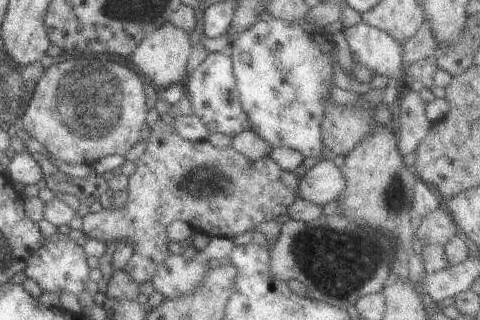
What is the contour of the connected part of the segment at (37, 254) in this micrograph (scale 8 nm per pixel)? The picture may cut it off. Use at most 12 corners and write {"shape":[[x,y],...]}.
{"shape":[[49,238],[22,272],[42,291],[79,295],[90,270],[83,249]]}

